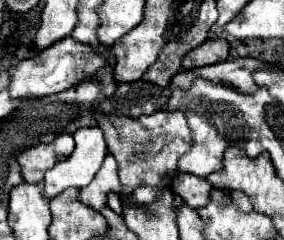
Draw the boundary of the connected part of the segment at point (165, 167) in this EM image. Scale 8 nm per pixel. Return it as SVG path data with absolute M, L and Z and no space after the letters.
M96 112L94 118L104 132L108 152L118 162L124 196L130 196L138 186L160 188L168 174L176 174L178 158L192 146L190 130L182 112L154 112L140 118Z

